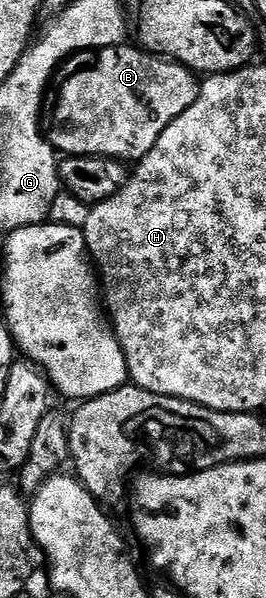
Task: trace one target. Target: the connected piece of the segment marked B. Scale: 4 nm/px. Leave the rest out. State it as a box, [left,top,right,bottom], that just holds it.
[49,43,200,163]

